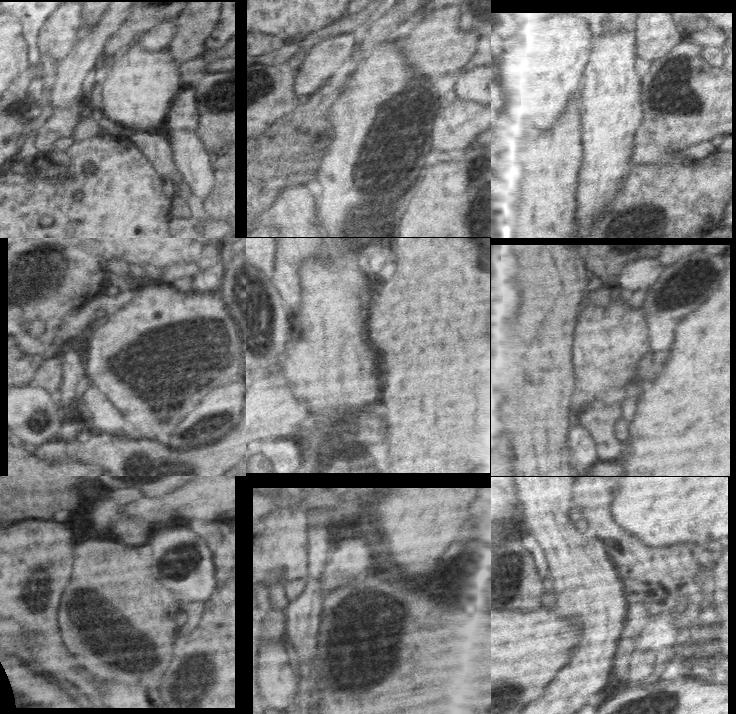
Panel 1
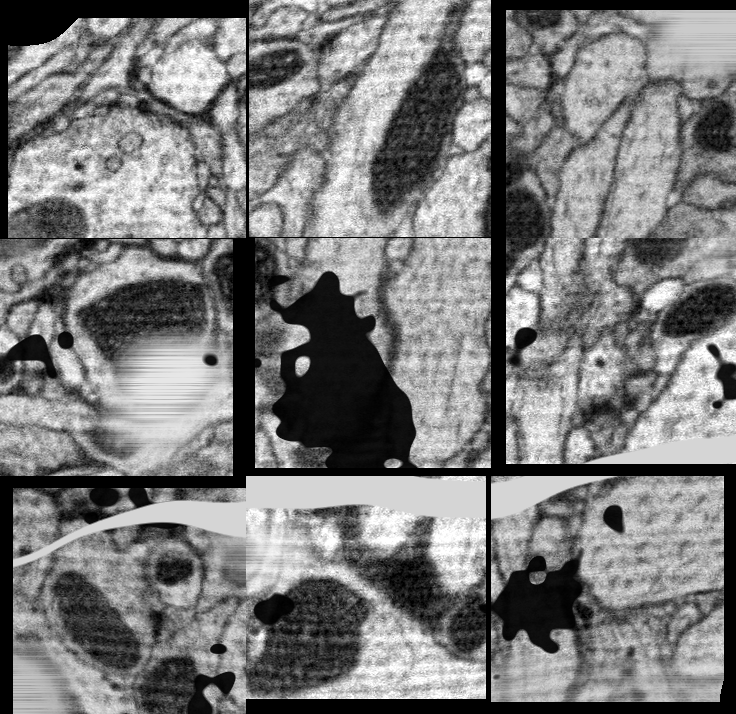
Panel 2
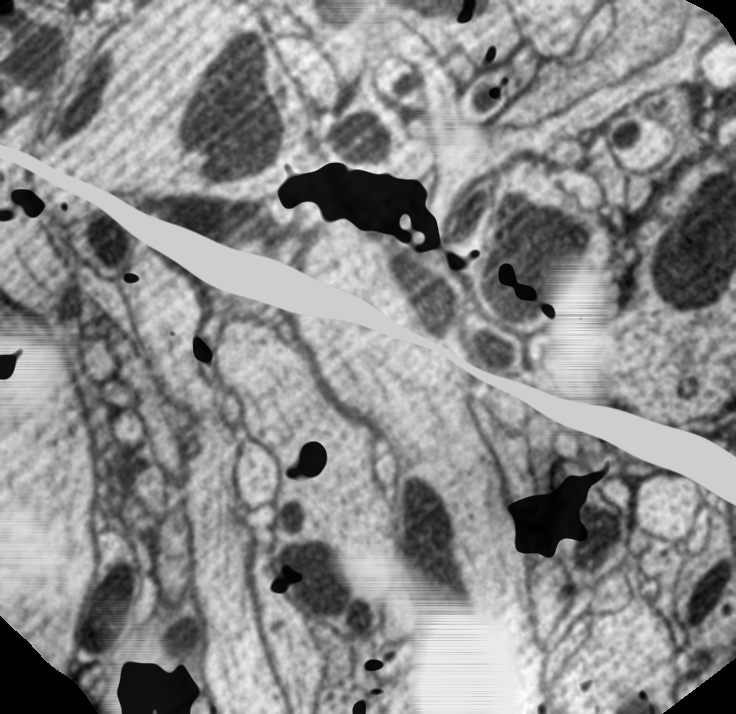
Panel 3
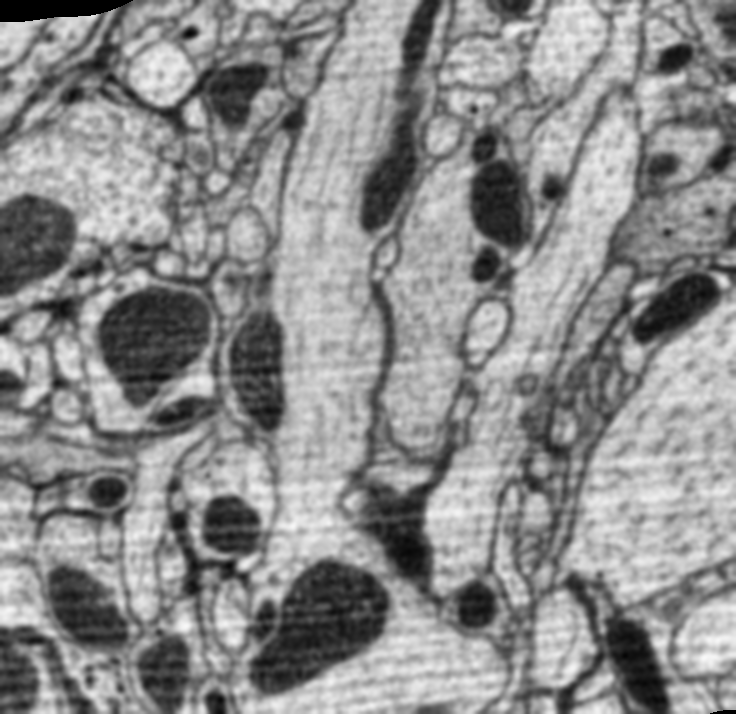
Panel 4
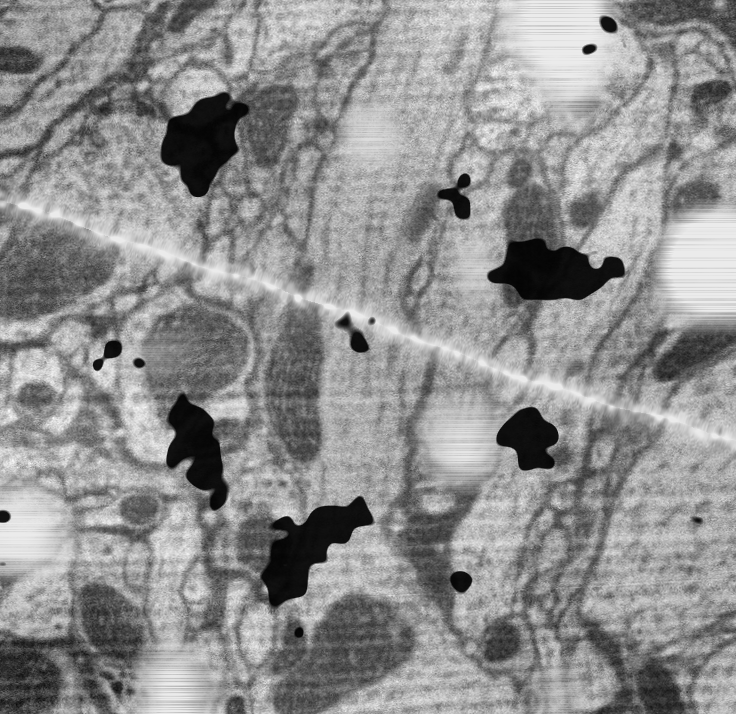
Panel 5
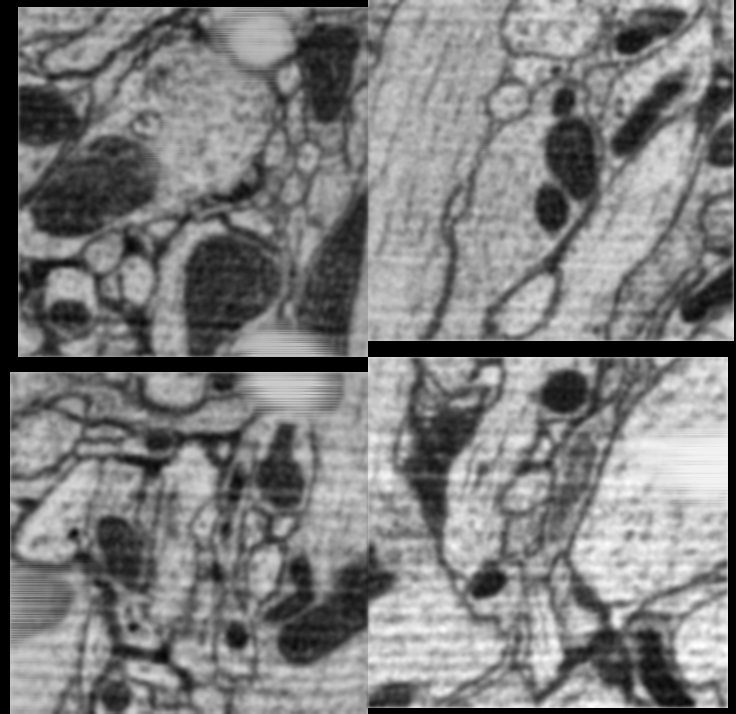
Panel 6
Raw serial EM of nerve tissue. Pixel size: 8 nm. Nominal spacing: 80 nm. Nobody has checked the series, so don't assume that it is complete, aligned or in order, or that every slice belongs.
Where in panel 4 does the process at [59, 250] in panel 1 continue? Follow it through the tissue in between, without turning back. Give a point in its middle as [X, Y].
[61, 197]

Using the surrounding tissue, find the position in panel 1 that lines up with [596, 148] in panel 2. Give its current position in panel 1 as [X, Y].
[557, 124]

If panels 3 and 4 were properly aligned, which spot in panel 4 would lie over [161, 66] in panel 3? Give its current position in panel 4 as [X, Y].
[347, 704]

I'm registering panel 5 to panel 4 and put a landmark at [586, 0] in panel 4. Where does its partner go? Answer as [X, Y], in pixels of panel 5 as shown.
[625, 32]

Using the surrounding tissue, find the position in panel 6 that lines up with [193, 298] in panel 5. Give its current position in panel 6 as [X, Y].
[233, 226]

